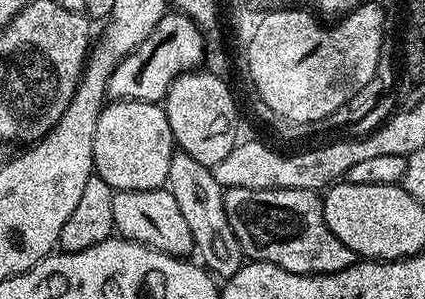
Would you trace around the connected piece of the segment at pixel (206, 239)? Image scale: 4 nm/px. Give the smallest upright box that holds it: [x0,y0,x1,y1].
[167,152,243,279]

